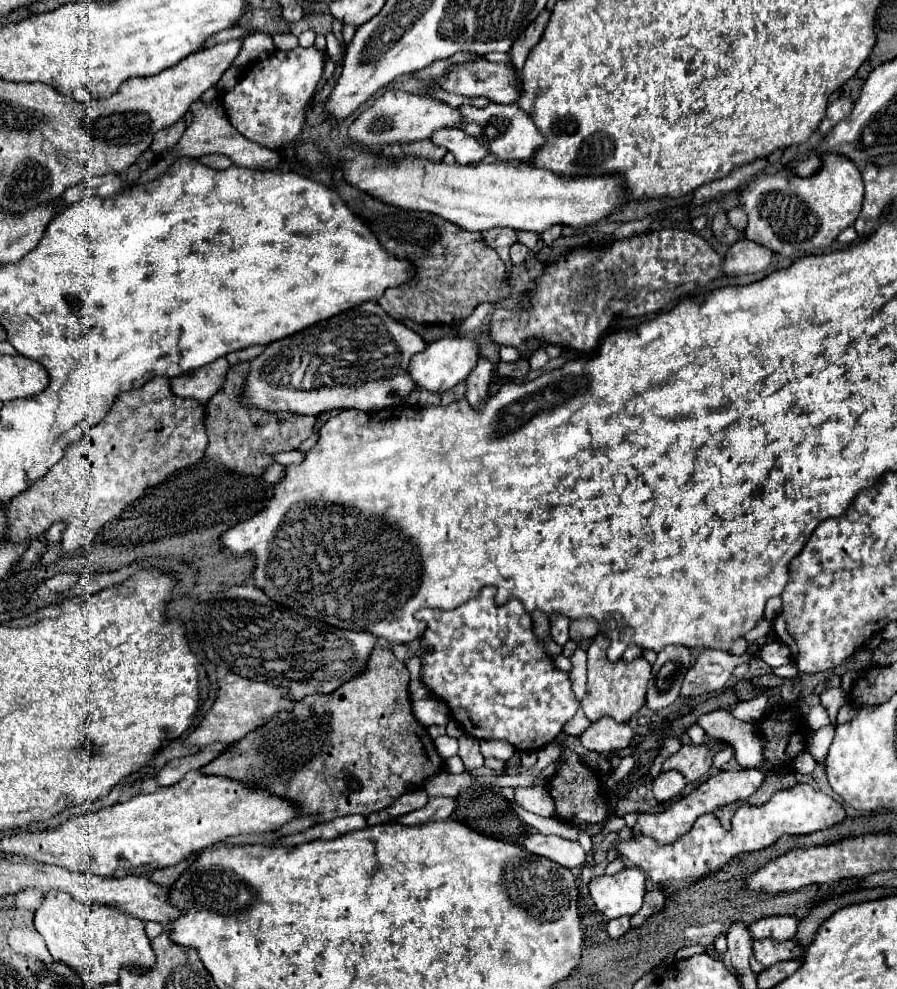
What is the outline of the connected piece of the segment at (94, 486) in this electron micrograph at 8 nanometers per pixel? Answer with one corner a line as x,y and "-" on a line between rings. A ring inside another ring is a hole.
154,377
140,391
128,391
120,394
114,401
114,407
106,417
92,425
80,441
74,441
64,449
64,457
44,475
32,489
20,493
20,497
10,501
8,517
10,517
10,541
24,541
42,535
52,523
64,519
68,527
64,529
62,547
64,551
74,551
86,547
96,531
116,519
126,505
144,495
144,491
160,481
164,481
170,473
194,465
208,445
206,429
204,429
204,405
194,399
180,399
172,393
170,381
166,377

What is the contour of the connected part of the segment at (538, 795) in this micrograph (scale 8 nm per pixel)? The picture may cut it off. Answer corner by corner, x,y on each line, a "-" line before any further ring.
514,787
514,801
530,813
554,817
554,801
546,787

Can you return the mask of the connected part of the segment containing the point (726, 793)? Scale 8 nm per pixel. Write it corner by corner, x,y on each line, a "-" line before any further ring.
740,769
740,771
720,771
718,775
712,775
708,781
704,781
700,787
696,787
692,793
680,797
676,803
672,803
668,809
660,811
660,813
640,813
638,821
632,829
634,837
652,837
654,841
662,843
662,845
670,845
674,843
678,837
686,835
694,821
706,813
714,813
716,809
730,805
730,803
738,803
738,801
746,801
752,793
756,793
760,789
760,785
764,783
764,773
760,769

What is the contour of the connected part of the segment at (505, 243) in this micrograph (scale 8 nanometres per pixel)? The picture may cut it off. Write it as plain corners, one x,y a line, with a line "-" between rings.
494,227
494,229
488,229
488,231
480,231
484,241
496,249
496,253
504,259
504,263
508,265
508,269
512,267
510,259
508,259
508,249
512,243
516,243
516,231
514,229
500,229
500,227

